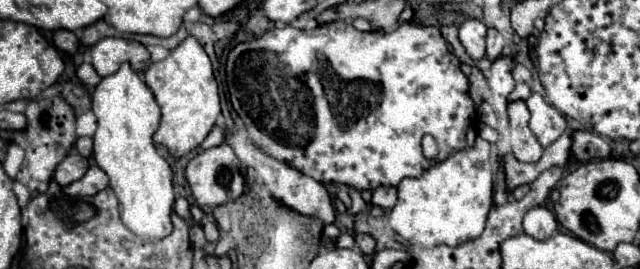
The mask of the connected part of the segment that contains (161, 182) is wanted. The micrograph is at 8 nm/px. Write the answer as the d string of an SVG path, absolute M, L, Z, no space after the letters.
M132 63L104 77L92 93L92 111L98 119L94 133L94 159L110 177L110 187L120 199L122 221L144 239L162 239L172 231L170 211L174 201L172 171L158 153L152 135L160 123L160 105Z

